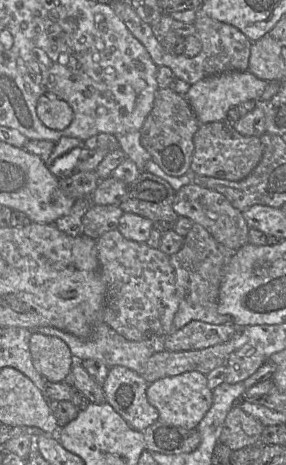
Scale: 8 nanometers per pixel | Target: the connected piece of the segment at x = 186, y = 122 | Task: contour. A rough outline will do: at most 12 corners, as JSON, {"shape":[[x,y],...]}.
{"shape":[[158,88],[141,145],[168,175],[190,171],[200,126],[185,96]]}

